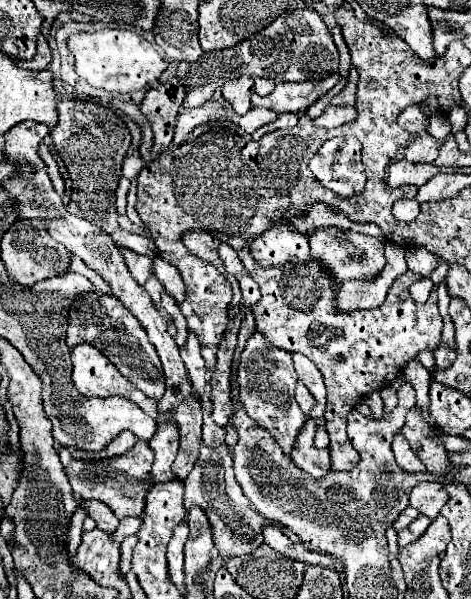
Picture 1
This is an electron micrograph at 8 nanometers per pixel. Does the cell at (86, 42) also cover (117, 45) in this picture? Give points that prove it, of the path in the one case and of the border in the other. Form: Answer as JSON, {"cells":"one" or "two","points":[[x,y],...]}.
{"cells":"one","points":[[99,55]]}

